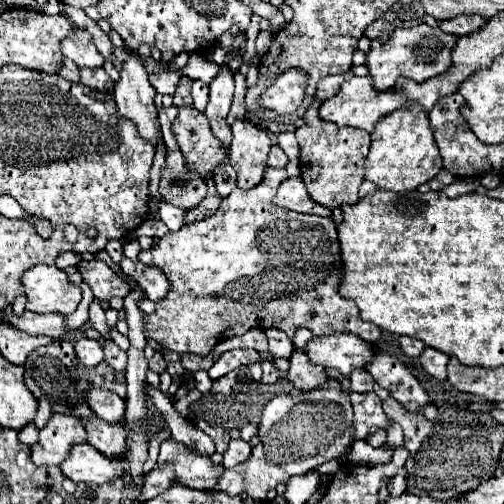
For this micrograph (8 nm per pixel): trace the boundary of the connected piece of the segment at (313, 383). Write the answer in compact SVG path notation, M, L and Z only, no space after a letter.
M294 350L294 354L290 356L290 364L292 368L288 372L288 380L294 382L300 390L314 390L328 380L326 370L312 364L304 350Z

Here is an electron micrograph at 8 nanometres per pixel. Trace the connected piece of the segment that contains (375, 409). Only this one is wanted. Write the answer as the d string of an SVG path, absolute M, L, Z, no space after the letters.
M352 392L350 396L352 408L354 408L354 426L356 426L356 440L366 440L370 436L370 430L388 430L390 420L382 410L382 400L376 392L358 394Z

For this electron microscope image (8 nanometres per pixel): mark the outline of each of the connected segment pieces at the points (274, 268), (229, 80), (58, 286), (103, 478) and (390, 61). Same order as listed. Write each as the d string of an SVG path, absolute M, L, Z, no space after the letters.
M266 168L264 180L256 188L236 188L220 202L216 214L202 222L184 224L178 232L170 232L160 238L150 250L140 252L138 260L160 268L172 284L168 296L156 304L156 312L146 316L148 338L176 354L192 352L198 356L206 356L214 344L224 338L244 334L250 328L266 330L276 326L290 338L294 338L298 328L310 328L314 336L352 332L368 342L376 342L380 338L380 328L372 322L360 320L358 308L338 294L344 268L334 220L278 208L272 202L280 182L286 178L288 174L284 168Z
M224 62L220 72L210 82L210 100L204 110L204 114L210 120L210 128L214 136L224 144L224 148L228 148L232 140L230 126L226 124L226 114L230 110L232 92L234 92L234 72L230 70L228 62Z
M56 266L30 268L22 276L22 284L26 286L26 310L30 312L72 314L82 300L82 290L68 280L64 270L58 270Z
M86 442L86 444L76 444L72 448L70 458L66 458L60 468L62 474L76 484L78 482L104 484L124 474L124 458L102 456L102 452L96 452L96 448L92 448Z
M420 24L416 28L396 28L396 32L392 32L392 38L386 42L372 40L372 48L366 54L366 64L370 68L370 76L374 78L374 88L390 90L400 76L424 82L432 76L444 74L448 68L452 68L452 48L456 46L456 40L458 36L442 32L428 24Z

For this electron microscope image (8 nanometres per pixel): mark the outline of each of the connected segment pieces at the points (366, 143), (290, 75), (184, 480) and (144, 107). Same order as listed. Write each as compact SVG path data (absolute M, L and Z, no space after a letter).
M314 100L304 114L306 126L296 130L296 138L300 144L300 172L306 182L308 194L322 206L340 208L344 204L358 202L358 188L362 184L364 160L370 148L370 134L352 128L352 126L336 126L320 120L320 104L322 100Z
M290 68L284 74L276 76L272 86L266 88L266 92L258 98L260 106L276 112L278 116L294 114L304 98L304 90L308 84L308 76L300 72L300 68Z
M168 438L160 446L158 466L164 462L176 464L176 482L198 488L198 490L214 490L216 480L224 474L222 464L214 464L210 456L202 456L184 448L182 442Z
M128 58L122 64L120 80L114 84L114 102L118 114L126 120L134 122L138 134L148 140L154 148L162 144L162 132L158 124L158 114L154 106L156 90L148 80L148 72L144 70L138 58Z

